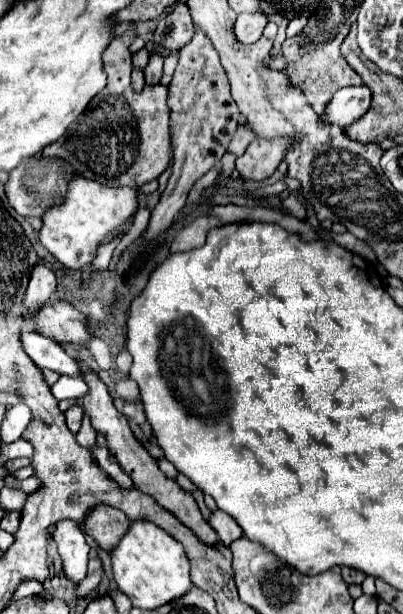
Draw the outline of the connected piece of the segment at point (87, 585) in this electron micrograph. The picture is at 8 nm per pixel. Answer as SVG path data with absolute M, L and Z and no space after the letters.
M93 556L91 562L89 562L89 568L87 568L87 576L75 586L75 594L77 594L77 596L89 594L89 592L99 584L101 574L103 574L103 564L101 564L99 556Z

